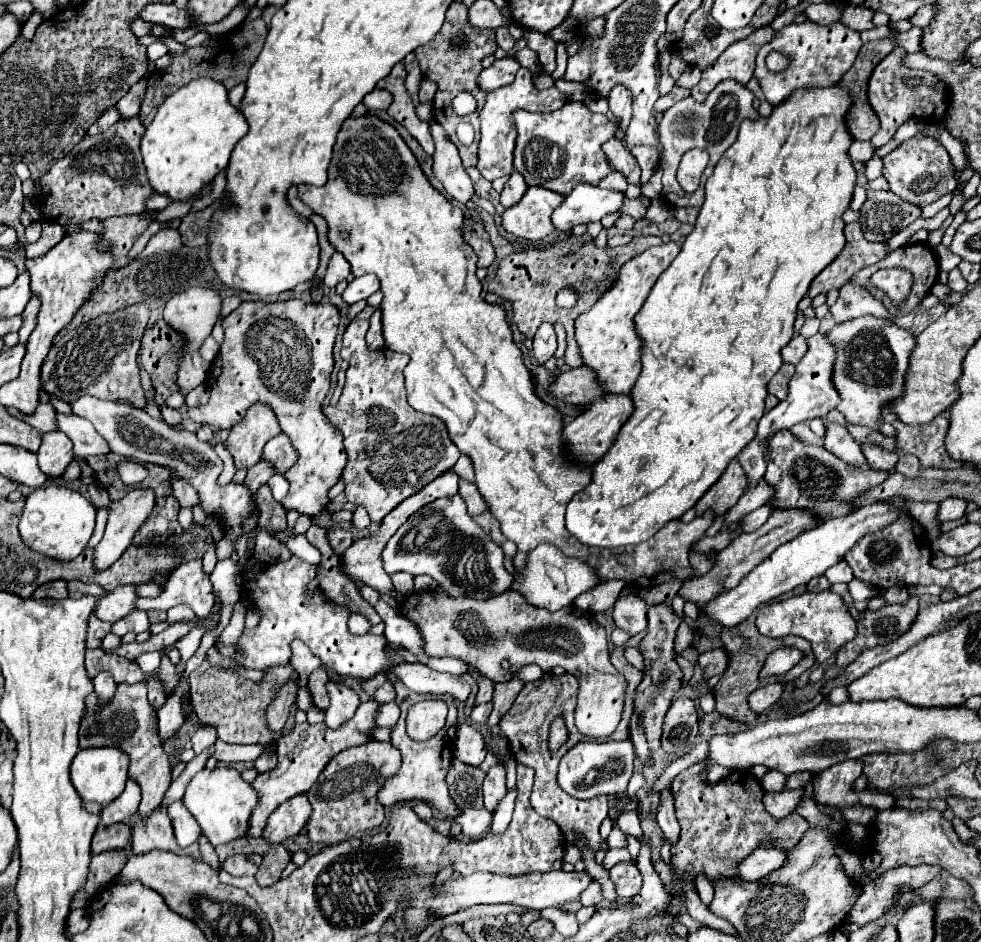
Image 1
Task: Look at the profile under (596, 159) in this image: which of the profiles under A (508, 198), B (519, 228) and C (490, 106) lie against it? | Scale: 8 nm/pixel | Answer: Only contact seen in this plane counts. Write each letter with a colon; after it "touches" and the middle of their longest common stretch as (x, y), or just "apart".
A: touches (522, 177)
B: touches (547, 189)
C: touches (516, 128)

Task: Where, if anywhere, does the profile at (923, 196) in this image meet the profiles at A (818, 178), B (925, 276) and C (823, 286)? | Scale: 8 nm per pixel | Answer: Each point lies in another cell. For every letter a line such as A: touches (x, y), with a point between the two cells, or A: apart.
A: apart
B: apart
C: apart

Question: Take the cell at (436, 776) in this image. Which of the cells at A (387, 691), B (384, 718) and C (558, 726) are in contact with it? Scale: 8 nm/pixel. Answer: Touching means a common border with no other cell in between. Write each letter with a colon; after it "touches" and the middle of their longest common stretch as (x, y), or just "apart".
A: touches (394, 691)
B: touches (398, 716)
C: apart

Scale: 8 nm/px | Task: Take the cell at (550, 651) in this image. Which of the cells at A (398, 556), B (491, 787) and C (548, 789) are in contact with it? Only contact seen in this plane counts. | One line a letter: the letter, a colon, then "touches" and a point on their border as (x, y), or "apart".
A: touches (469, 595)
B: apart
C: touches (576, 704)

